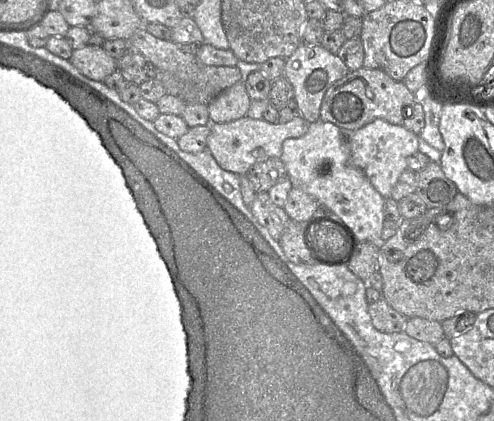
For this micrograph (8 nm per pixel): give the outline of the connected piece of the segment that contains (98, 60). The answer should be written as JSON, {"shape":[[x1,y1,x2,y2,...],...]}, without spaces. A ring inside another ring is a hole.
{"shape":[[86,44,73,49,69,61,86,77,104,81,117,70,117,59,102,46]]}

